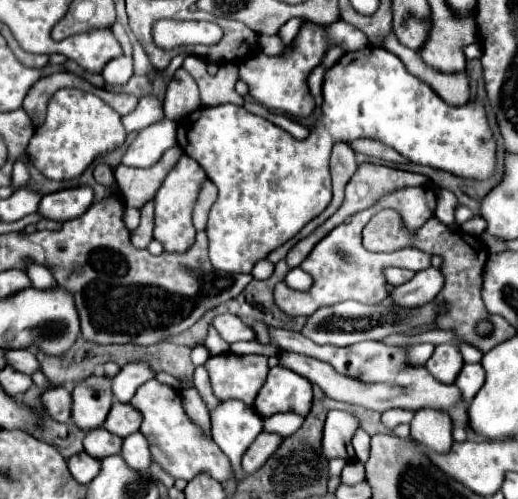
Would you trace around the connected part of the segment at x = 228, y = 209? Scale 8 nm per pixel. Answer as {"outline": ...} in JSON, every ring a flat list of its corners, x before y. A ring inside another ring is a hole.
{"outline":[[363,48,363,50,357,50,357,52,345,52,337,64,333,64,331,68,325,70,325,80,323,80,323,104,321,104,321,116,317,118,317,122,311,126,311,132,307,136,307,140,295,140,291,134,287,134,285,130,273,126,271,122,267,122,265,118,259,118,259,116,253,116,249,114,243,106,235,106,235,104,221,104,221,106,213,106,213,108,199,108,191,114,187,114,183,120,177,122,177,142,181,146,181,150,187,154,187,156,193,156,199,166,205,170,205,174,209,176,211,182,215,182,215,186,219,188,219,198,217,202,213,204,211,212,209,212,209,222,207,222,207,236,209,236,209,260,211,260,211,266,215,270,221,270,221,272,251,272,253,270,253,264,259,260,259,258,265,258,271,250,275,250,277,246,285,244,289,238,293,238,307,222,311,222,315,216,319,216,327,204,331,202,331,176,329,176,329,156,331,156,331,148,337,144,337,142,353,142,353,140,359,140,359,138,369,138,369,140,377,140,393,150,397,150,401,156,405,156,407,160,415,162,415,164,425,164,425,166,433,166,433,168,441,168,441,170,447,170,455,176,463,176,463,178,477,178,477,180,485,180,491,176,493,172,493,166,495,166,495,138,489,130,489,124,487,124,487,118,485,118,485,108,481,102,467,102,465,106,449,106,447,102,443,102,425,82,421,82,417,76,409,74,407,68,403,66,403,62,391,54,389,50,385,48],[267,158,267,174,271,172,273,168,273,176,269,178,269,190,263,186,263,162]]}

